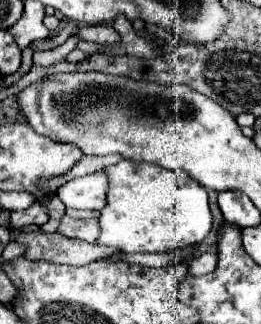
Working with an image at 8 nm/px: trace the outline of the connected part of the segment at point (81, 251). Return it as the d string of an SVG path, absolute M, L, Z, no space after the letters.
M18 231L18 243L28 247L28 251L24 253L28 259L34 259L34 261L44 259L50 263L68 263L68 265L86 265L86 263L100 261L100 259L106 259L116 253L116 249L108 249L104 245L88 243L88 241L80 241L80 239L70 239L60 233L52 235L52 233L20 233Z

